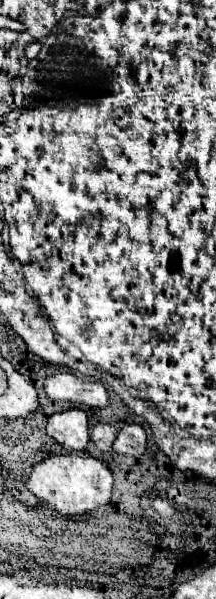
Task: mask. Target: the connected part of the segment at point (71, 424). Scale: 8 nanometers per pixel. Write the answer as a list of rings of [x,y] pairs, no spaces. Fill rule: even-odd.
[[[69,409],[49,417],[47,435],[71,453],[81,453],[89,443],[89,419],[81,409]]]

